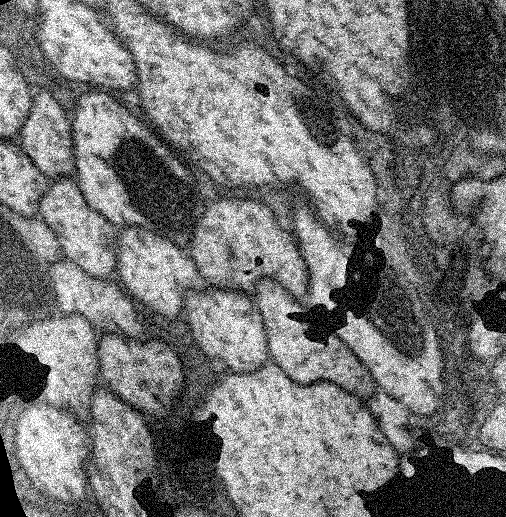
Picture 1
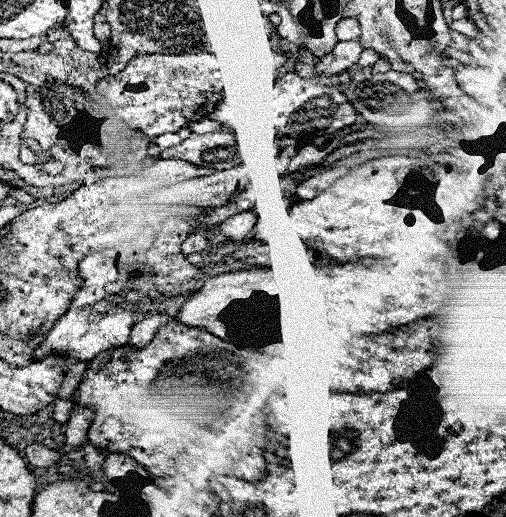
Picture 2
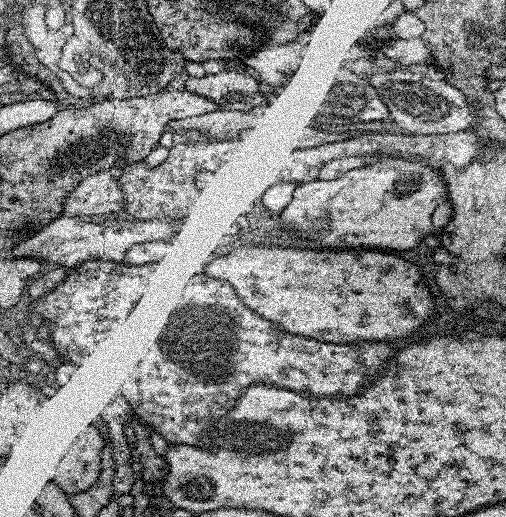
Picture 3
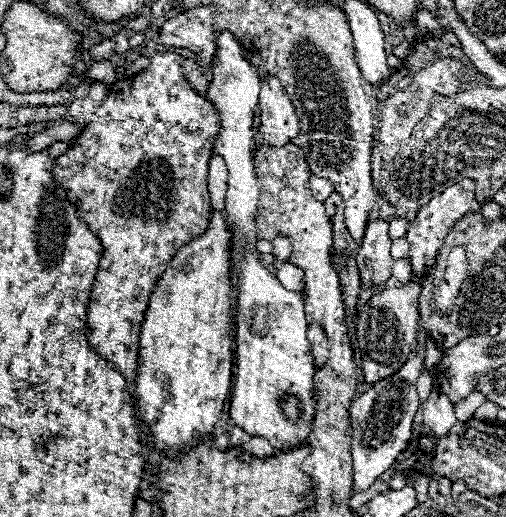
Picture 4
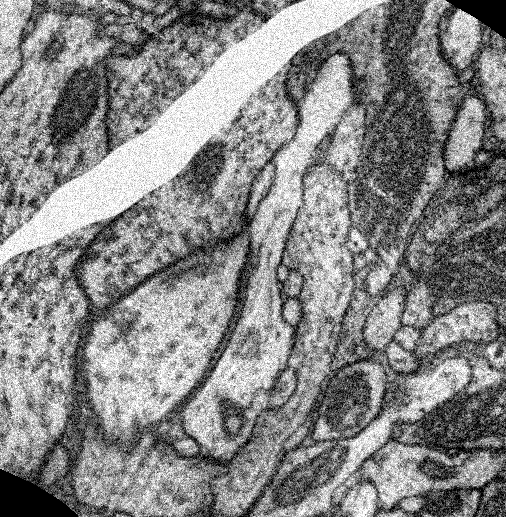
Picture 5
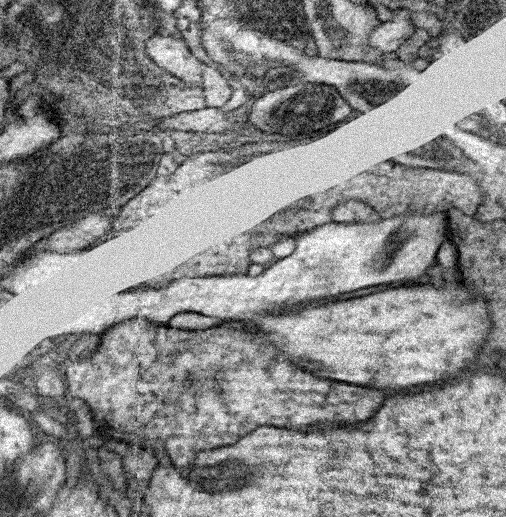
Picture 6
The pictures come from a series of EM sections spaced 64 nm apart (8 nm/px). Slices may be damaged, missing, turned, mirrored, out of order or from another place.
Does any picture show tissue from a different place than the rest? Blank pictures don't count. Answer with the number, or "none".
1

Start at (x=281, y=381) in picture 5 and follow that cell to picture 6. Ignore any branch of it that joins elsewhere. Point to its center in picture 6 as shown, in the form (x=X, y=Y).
(x=354, y=213)

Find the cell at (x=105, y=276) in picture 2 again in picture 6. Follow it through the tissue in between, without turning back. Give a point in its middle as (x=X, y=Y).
(x=77, y=237)

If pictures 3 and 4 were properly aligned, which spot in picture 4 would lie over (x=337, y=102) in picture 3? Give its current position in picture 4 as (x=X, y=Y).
(x=382, y=341)

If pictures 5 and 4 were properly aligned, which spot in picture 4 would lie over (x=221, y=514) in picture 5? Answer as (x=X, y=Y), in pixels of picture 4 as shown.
(x=321, y=492)

